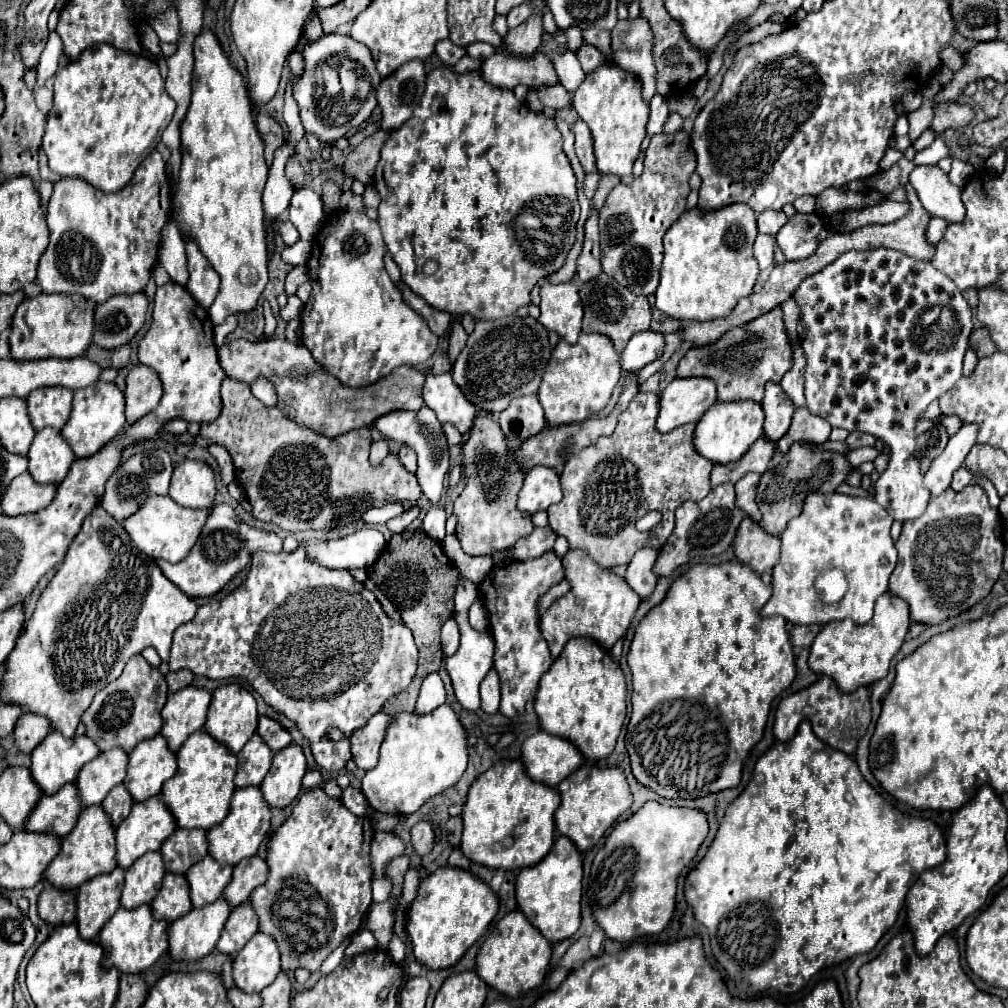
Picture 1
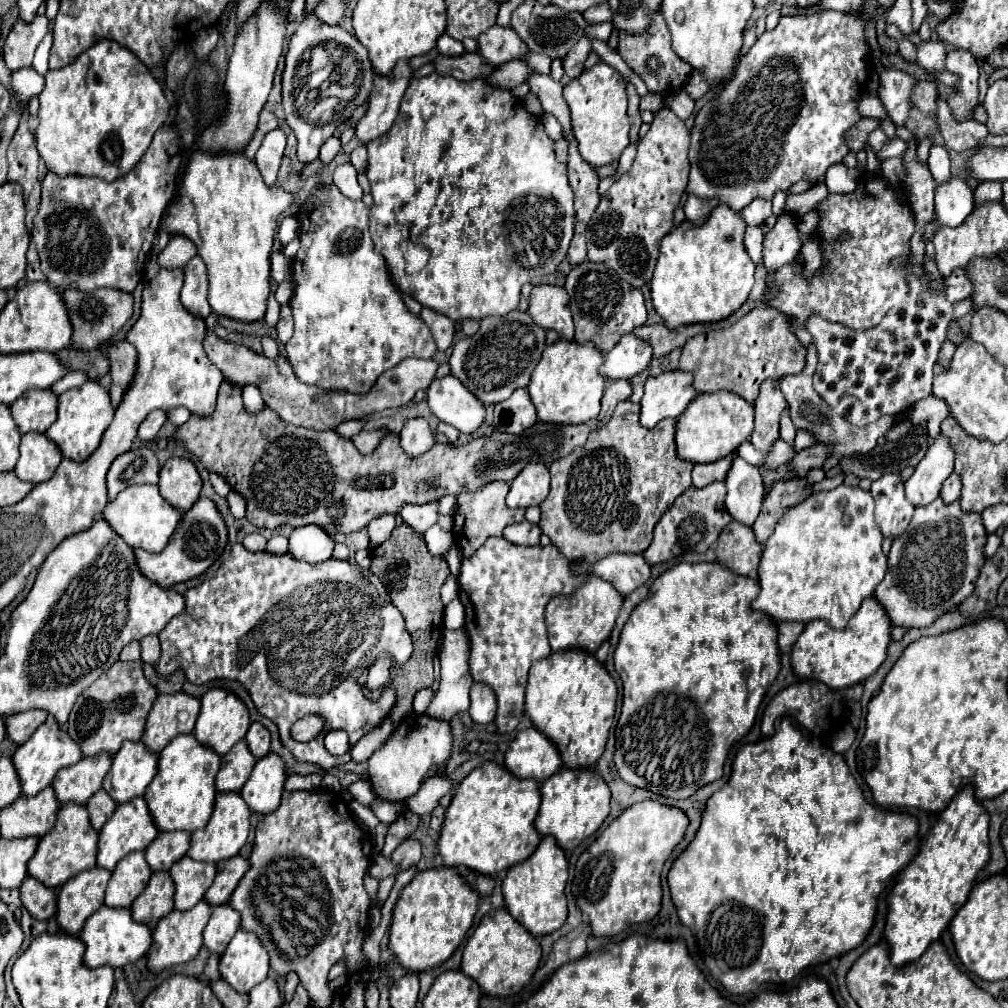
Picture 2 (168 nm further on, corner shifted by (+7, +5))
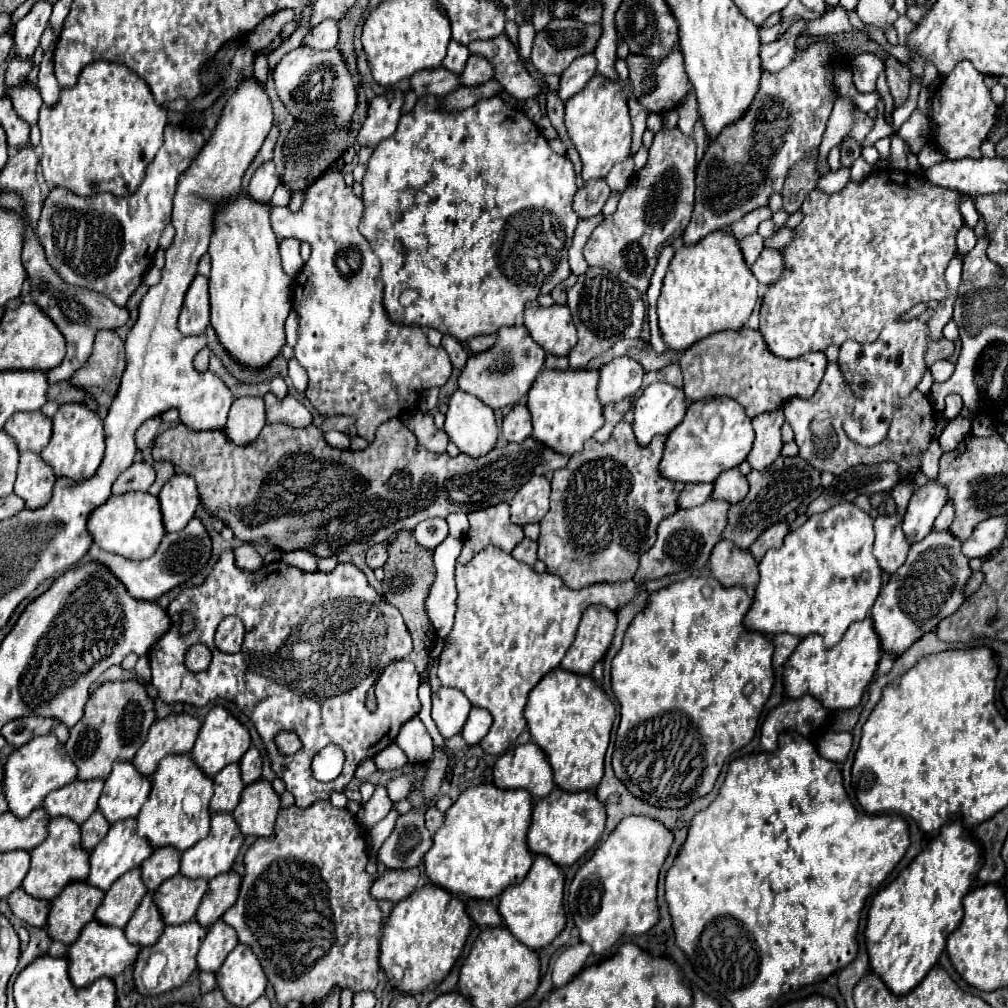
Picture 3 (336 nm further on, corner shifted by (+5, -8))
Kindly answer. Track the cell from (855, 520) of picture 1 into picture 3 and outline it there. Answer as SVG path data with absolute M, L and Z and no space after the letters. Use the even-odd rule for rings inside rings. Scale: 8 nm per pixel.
M837 504L833 508L829 508L827 512L821 512L821 514L813 514L801 528L789 532L785 536L785 542L781 548L771 548L767 550L767 554L763 556L763 560L759 562L759 572L761 572L761 580L755 588L755 598L753 598L753 606L749 608L749 612L745 614L743 618L743 624L745 628L749 630L755 630L755 632L761 632L761 634L779 634L779 632L787 632L787 634L793 634L793 636L799 636L799 638L805 638L809 634L819 634L823 636L825 640L825 648L833 648L845 634L845 630L849 628L849 624L857 622L857 620L863 620L869 616L871 612L871 606L881 590L881 568L877 564L877 558L873 556L873 520L869 514L865 514L863 510L859 510L855 504Z

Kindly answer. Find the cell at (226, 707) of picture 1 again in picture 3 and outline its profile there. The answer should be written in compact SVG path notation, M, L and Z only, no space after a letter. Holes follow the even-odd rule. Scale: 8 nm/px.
M215 706L203 720L199 738L191 750L191 758L201 768L201 772L205 772L205 776L213 778L227 764L239 762L241 756L249 750L249 746L251 746L251 736L247 732L247 728L237 718L233 718L223 706Z

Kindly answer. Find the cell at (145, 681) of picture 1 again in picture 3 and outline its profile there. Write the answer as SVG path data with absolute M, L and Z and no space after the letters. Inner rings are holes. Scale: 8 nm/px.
M135 680L105 682L89 698L83 718L73 728L69 728L69 740L65 744L65 750L77 766L77 780L105 780L111 772L113 762L133 760L137 748L141 748L141 744L145 742L145 736L153 722L153 700L147 696L143 686L139 686Z

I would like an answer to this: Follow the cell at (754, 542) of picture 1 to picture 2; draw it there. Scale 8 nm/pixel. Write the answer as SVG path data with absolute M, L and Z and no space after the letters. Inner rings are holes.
M731 521L717 539L717 561L727 565L731 571L739 575L749 575L759 567L761 559L761 545L757 543L753 529Z

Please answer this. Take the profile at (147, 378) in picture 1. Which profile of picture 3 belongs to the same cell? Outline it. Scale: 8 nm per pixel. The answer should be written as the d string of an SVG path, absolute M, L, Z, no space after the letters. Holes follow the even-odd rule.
M99 330L89 360L69 378L69 382L87 390L99 406L109 406L117 392L123 368L123 340L115 330Z

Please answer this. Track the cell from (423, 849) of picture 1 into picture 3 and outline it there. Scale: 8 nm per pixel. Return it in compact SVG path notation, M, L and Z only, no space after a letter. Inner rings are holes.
M419 868L387 870L385 874L381 874L375 880L375 884L371 888L371 896L375 900L389 900L389 902L397 904L415 890L417 880L419 880Z

